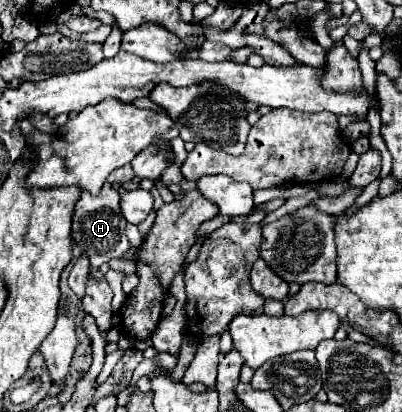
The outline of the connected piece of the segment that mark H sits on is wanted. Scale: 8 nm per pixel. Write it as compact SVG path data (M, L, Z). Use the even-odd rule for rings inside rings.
M105 184L97 196L83 192L79 202L75 204L75 216L73 216L73 242L79 246L91 260L91 268L99 268L107 260L121 258L129 250L129 242L125 236L125 218L121 216L119 208L119 192Z

